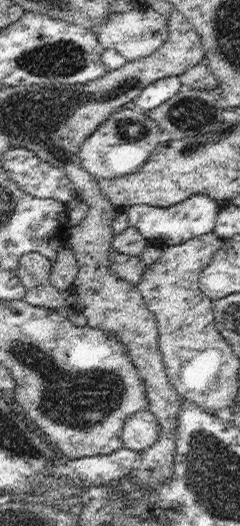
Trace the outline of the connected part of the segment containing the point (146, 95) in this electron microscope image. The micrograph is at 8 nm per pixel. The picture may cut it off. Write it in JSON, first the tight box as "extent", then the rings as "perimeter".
{"extent":[133,75,184,112],"perimeter":[[[181,75],[158,80],[141,93],[141,96],[137,98],[133,106],[148,112],[155,110],[179,94],[183,85],[184,82]]]}

